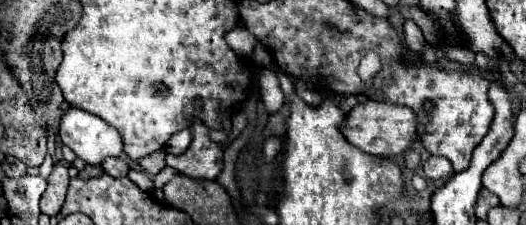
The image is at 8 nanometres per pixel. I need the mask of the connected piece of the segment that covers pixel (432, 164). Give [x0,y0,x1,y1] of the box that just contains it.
[424,157,454,179]

